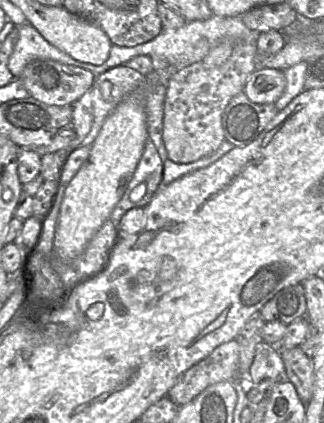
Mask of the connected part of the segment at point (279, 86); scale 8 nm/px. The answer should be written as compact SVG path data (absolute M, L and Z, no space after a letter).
M256 69L248 78L244 93L257 104L275 104L285 90L286 77L280 69Z

